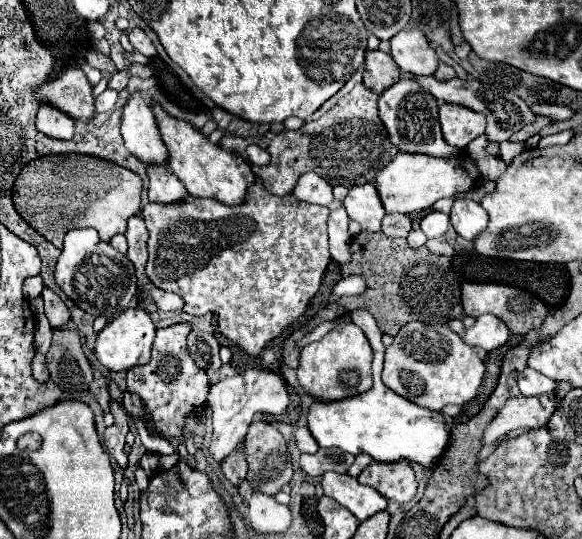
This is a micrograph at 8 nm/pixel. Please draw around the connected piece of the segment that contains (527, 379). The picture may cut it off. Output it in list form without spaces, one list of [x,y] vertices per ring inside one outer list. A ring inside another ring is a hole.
[[[531,368],[521,372],[517,382],[519,382],[519,390],[521,390],[523,396],[543,396],[543,394],[557,396],[559,394],[557,384],[551,378],[545,378],[543,374],[539,374]]]

